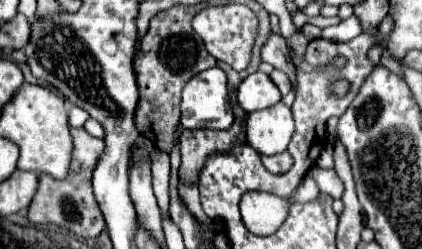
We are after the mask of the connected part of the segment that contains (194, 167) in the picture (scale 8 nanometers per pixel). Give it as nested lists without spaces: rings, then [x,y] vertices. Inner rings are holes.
[[[235,118],[229,130],[183,130],[179,138],[181,166],[179,180],[183,184],[197,184],[203,160],[213,152],[229,152],[245,142],[245,122]]]

